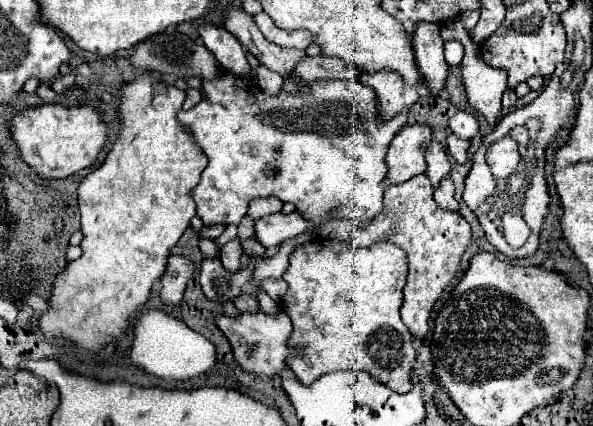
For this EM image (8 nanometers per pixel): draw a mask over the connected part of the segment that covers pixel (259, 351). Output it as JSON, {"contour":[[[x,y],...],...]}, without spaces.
{"contour":[[[253,312],[253,314],[239,314],[235,318],[231,316],[217,316],[215,318],[217,328],[227,336],[235,362],[245,370],[253,372],[257,376],[277,376],[283,368],[287,368],[285,360],[291,354],[297,354],[297,350],[287,348],[287,340],[291,336],[291,320],[279,312],[277,316],[267,316],[263,312]]]}

